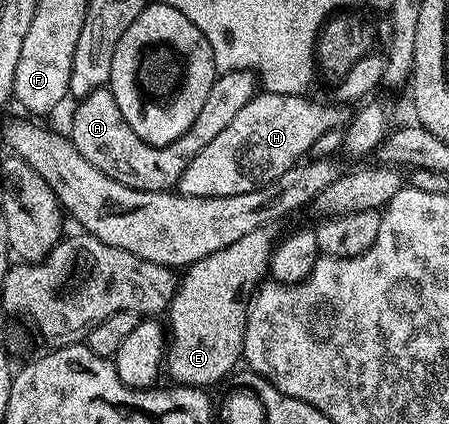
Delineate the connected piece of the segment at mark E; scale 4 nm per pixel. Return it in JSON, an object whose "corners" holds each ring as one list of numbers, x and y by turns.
{"corners":[[269,228,248,231,248,235,244,235,244,239,236,239,236,243,228,243,228,247,200,259,183,272,186,274,181,274,168,308,170,338,164,350,164,373,165,376,171,377,173,380,171,382,175,386,211,387,210,385,216,384,221,377,228,376,237,367,238,361,240,365,243,360,242,344,244,343,247,306,244,297,242,301,242,292,249,285,257,286,267,274,272,252,270,232]]}

